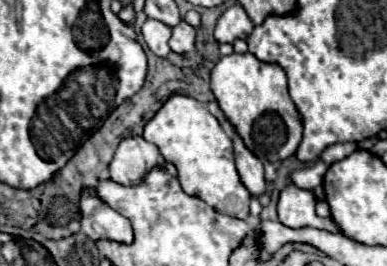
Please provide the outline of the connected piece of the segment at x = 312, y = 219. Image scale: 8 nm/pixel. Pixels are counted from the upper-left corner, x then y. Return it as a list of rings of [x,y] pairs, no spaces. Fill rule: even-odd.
[[[289,182],[279,194],[277,212],[279,220],[289,228],[301,228],[301,226],[313,226],[313,228],[325,228],[331,232],[339,232],[331,220],[323,220],[315,214],[317,196],[313,190],[303,190]]]

